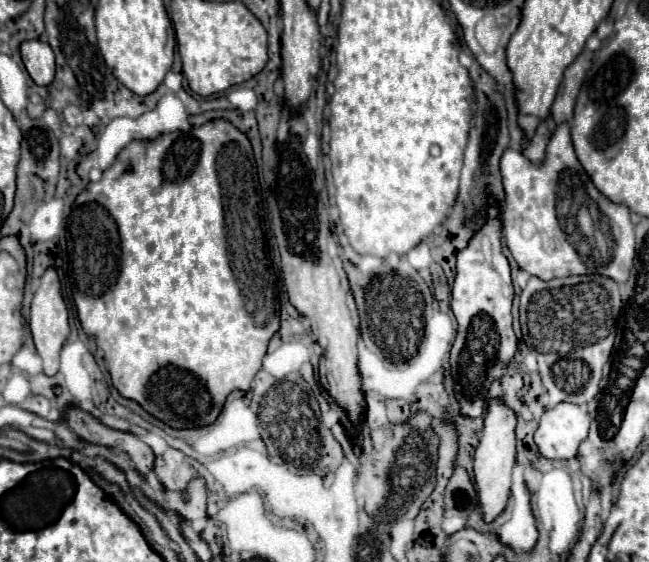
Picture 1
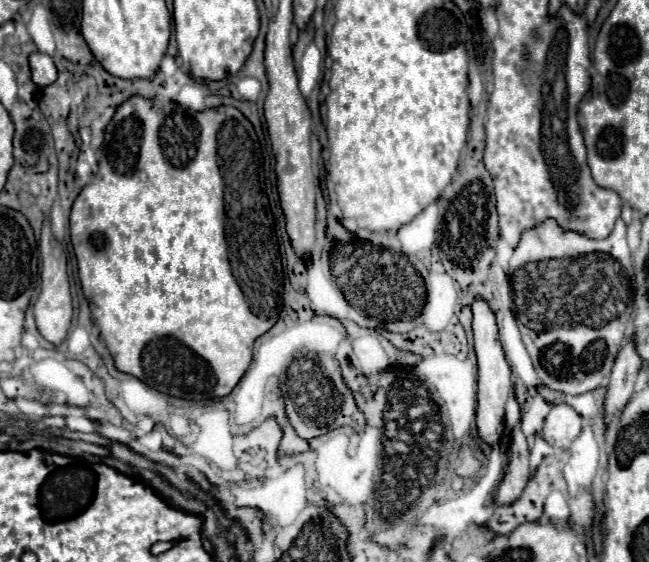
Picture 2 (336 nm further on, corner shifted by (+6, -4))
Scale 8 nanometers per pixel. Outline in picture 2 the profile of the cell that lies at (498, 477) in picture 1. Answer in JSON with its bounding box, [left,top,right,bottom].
[472,301,512,447]

